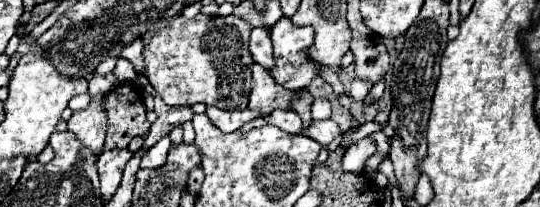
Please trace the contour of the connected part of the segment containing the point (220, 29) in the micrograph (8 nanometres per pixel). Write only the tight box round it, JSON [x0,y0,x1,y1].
[144,16,252,110]

